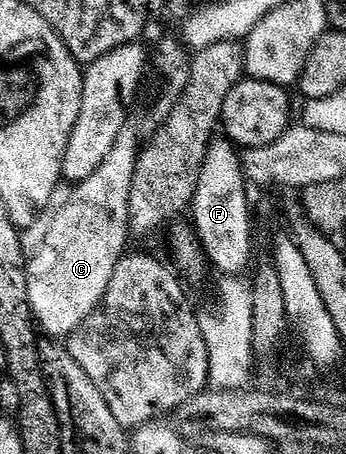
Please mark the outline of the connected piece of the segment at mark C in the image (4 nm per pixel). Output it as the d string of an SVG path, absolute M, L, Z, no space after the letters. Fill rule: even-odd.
M126 129L119 133L111 153L87 177L83 182L76 184L73 200L65 203L53 215L37 252L32 252L25 268L27 277L27 297L29 308L33 310L36 326L42 332L46 331L48 338L53 341L61 341L71 334L91 313L101 305L101 298L107 293L107 285L115 273L115 265L122 255L126 254L125 238L130 238L129 230L129 182L133 180L133 174L137 168L137 156L139 154L138 132Z

